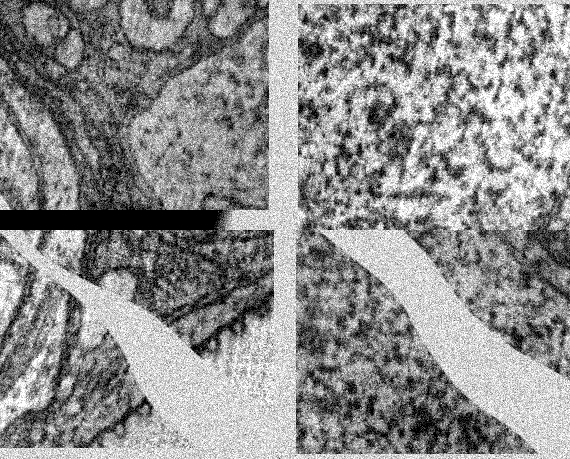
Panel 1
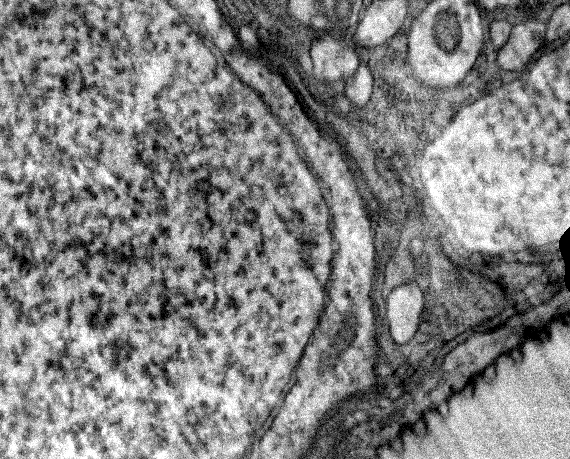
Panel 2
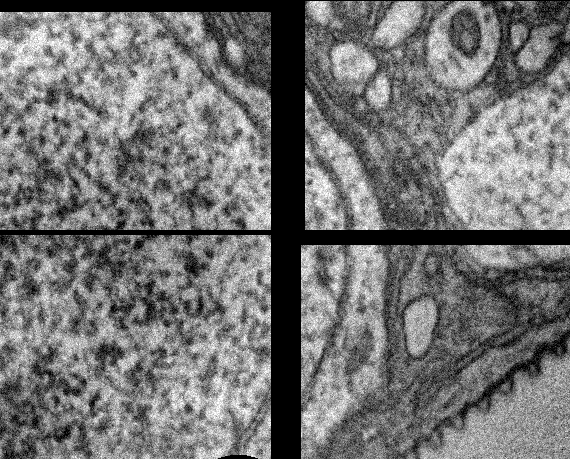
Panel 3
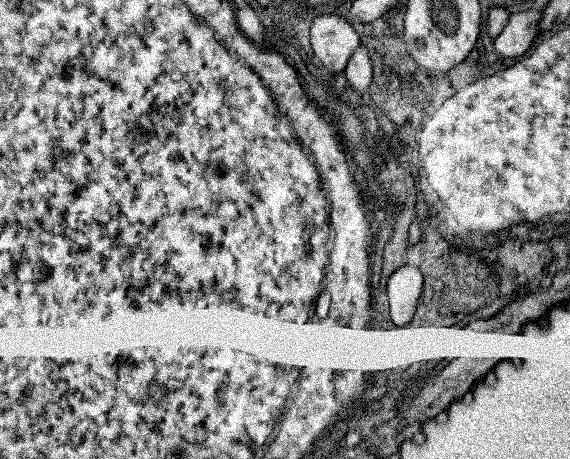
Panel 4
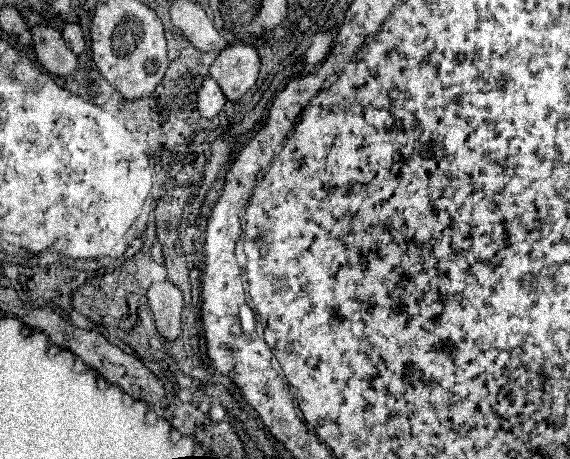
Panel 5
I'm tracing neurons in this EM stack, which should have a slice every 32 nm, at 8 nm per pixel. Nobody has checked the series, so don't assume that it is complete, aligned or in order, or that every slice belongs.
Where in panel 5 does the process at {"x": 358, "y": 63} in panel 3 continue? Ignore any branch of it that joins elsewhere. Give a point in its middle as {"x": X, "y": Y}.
{"x": 235, "y": 69}

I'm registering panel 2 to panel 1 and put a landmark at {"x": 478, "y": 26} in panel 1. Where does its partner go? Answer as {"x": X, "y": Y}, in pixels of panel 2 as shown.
{"x": 193, "y": 240}

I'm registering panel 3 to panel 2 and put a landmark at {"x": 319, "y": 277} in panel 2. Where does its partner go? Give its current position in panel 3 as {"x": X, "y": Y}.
{"x": 335, "y": 292}

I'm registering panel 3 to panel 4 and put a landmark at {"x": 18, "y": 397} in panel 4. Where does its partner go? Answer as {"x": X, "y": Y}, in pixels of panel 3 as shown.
{"x": 3, "y": 389}

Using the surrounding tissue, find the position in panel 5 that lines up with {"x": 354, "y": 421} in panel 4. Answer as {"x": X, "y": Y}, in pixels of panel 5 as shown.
{"x": 215, "y": 398}

